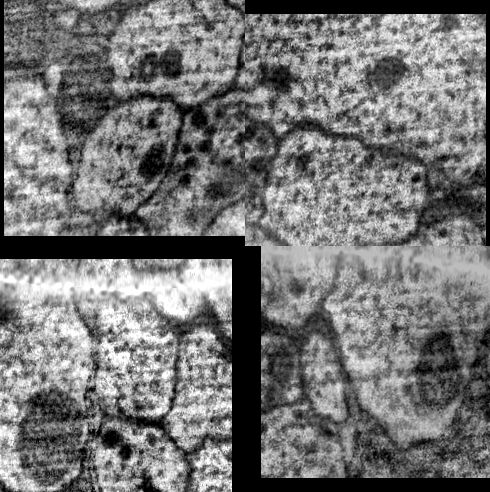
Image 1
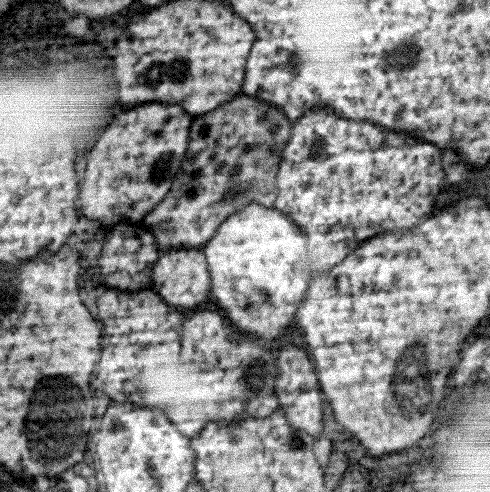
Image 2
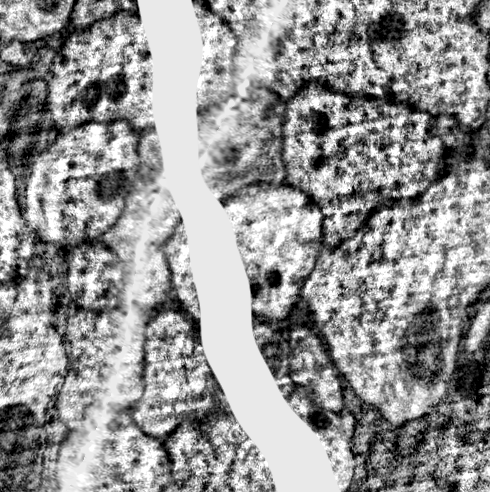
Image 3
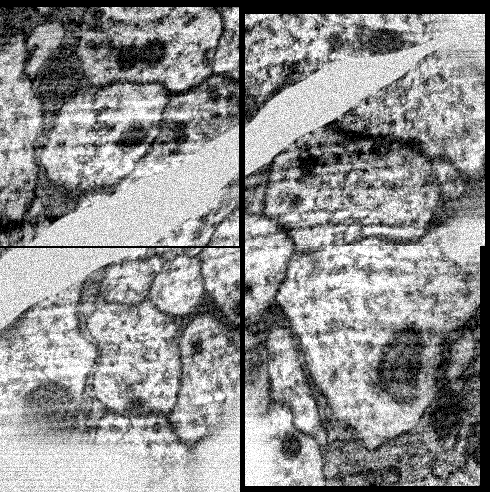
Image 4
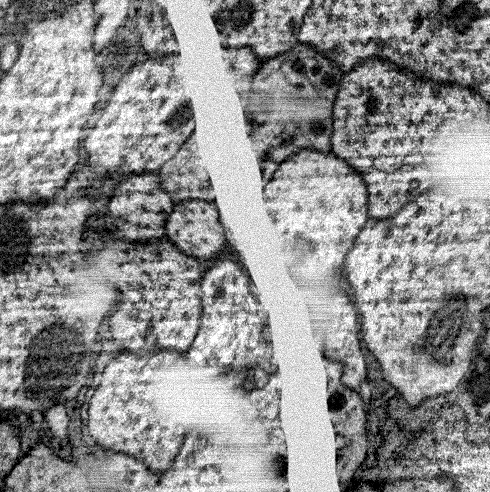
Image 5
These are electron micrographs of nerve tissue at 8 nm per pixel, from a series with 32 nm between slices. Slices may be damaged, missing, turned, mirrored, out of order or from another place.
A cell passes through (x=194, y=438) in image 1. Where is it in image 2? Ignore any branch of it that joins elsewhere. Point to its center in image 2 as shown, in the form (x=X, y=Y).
(x=225, y=376)

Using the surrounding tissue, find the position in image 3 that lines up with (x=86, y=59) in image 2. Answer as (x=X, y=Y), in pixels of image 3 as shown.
(x=21, y=88)

